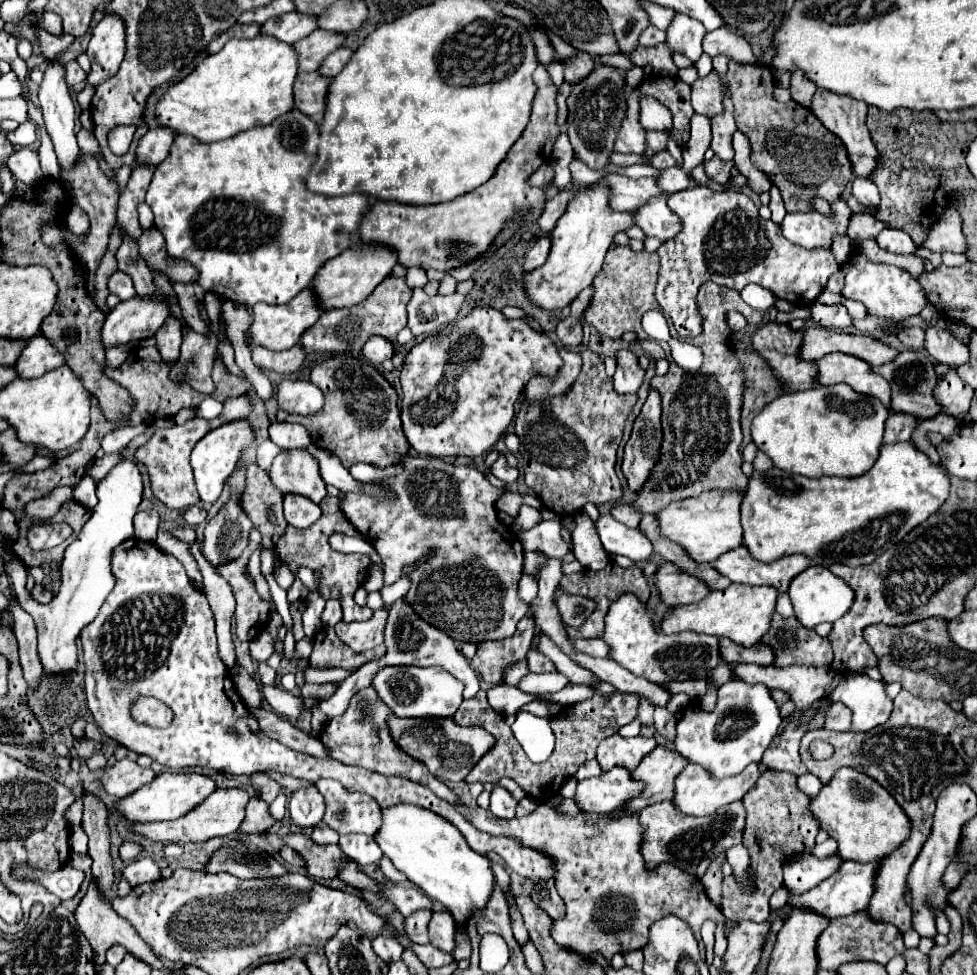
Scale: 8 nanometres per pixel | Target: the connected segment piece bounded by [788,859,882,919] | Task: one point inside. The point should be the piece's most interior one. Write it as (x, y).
(849, 889)

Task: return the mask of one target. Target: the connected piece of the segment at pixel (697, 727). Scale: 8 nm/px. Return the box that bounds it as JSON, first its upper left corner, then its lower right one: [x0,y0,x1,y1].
[674,681,782,777]

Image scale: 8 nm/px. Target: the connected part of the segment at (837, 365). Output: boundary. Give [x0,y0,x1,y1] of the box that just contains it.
[818,355,890,409]

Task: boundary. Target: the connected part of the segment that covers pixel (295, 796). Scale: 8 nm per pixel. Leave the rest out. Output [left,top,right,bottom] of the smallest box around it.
[288,785,324,829]

